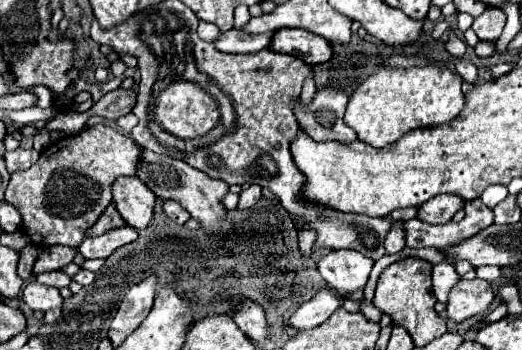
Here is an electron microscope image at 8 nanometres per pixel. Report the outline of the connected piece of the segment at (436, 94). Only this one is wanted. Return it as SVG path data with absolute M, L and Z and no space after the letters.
M437 66L409 70L379 68L351 94L345 112L345 124L355 130L361 142L373 148L383 148L415 128L439 126L455 118L465 106L461 84L463 80L459 76Z

